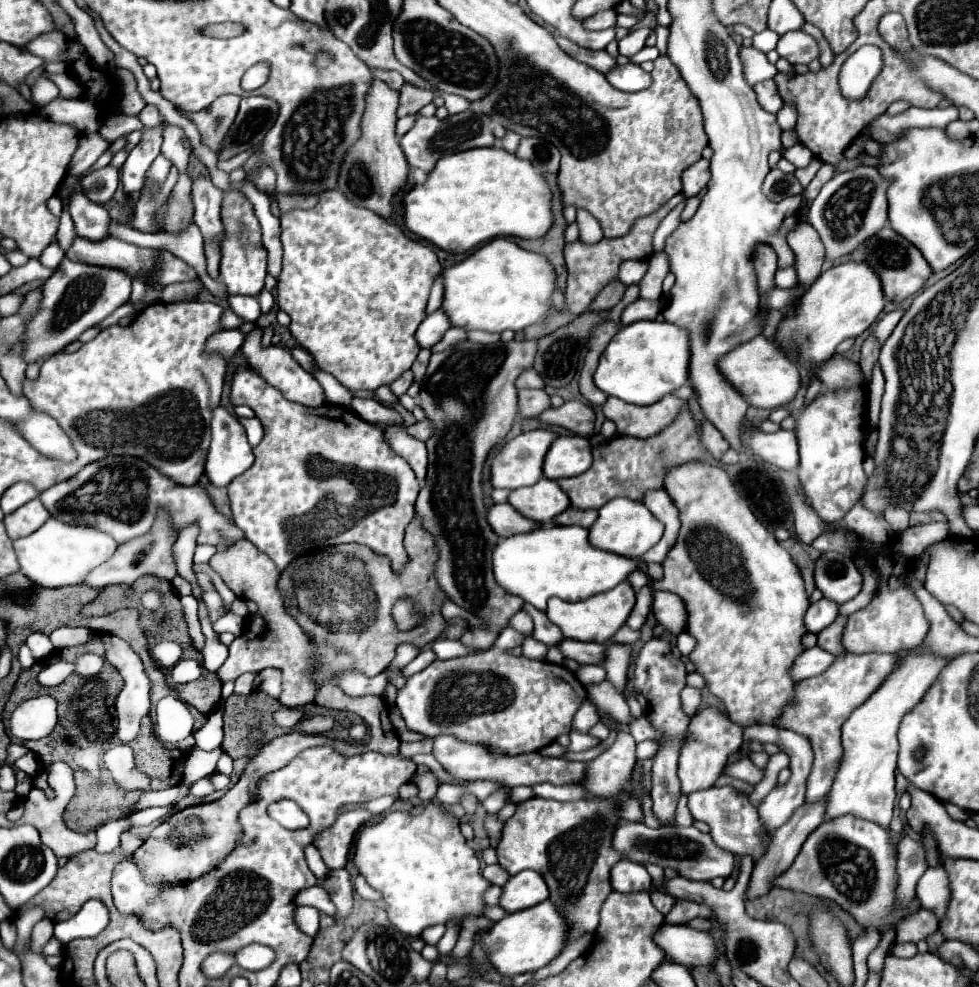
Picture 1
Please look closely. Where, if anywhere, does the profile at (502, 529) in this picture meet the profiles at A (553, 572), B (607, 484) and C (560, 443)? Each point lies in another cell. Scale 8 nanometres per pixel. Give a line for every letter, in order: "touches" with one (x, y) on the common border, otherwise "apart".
A: touches (519, 533)
B: apart
C: apart

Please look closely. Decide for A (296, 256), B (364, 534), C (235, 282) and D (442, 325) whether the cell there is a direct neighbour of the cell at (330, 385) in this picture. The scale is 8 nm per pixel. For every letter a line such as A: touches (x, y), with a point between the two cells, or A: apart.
A: touches (335, 379)
B: touches (340, 406)
C: apart
D: apart

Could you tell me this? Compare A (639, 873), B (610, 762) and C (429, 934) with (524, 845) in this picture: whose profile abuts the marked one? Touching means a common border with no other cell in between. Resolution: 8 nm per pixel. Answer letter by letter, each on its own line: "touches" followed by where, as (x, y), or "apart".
A: touches (609, 874)
B: touches (616, 793)
C: apart

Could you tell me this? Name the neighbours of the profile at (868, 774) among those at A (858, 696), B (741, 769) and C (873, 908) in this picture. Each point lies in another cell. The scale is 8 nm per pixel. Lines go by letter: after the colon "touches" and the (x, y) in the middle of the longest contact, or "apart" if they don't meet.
A: touches (851, 713)
B: apart
C: touches (862, 818)

